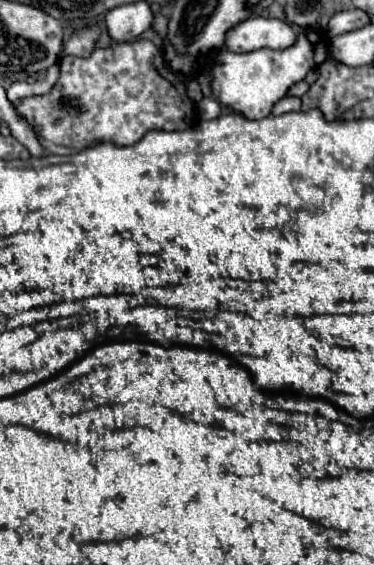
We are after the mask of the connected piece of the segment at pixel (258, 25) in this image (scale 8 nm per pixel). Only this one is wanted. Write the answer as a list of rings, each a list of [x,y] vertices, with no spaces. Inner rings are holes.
[[[250,17],[250,21],[242,21],[226,33],[224,47],[234,53],[248,53],[264,47],[288,49],[294,41],[296,33],[288,23],[270,17]]]

